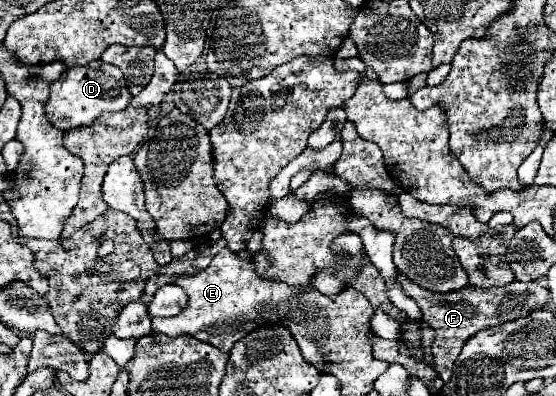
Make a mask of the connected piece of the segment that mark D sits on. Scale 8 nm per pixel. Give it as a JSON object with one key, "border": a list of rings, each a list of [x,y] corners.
{"border":[[[92,61],[88,65],[68,67],[60,79],[50,85],[50,97],[46,103],[46,115],[58,129],[74,129],[80,125],[92,125],[92,121],[104,111],[120,111],[130,103],[130,93],[122,71],[104,61]]]}

